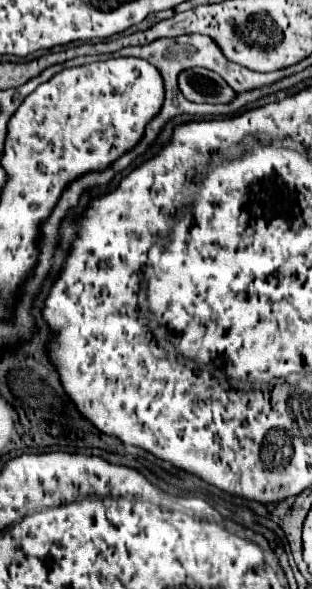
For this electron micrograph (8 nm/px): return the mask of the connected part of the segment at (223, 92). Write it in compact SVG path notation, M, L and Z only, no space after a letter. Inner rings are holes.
M187 69L179 73L179 89L193 103L229 103L235 91L209 69Z

